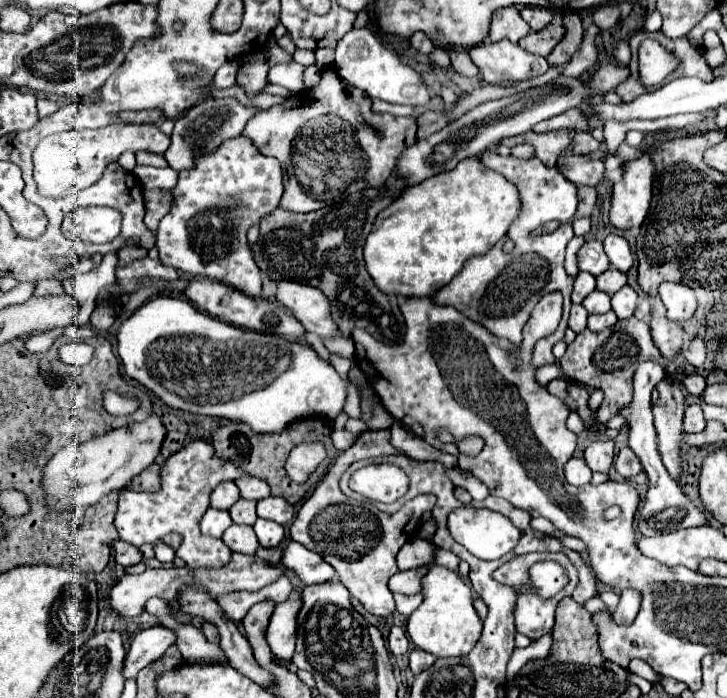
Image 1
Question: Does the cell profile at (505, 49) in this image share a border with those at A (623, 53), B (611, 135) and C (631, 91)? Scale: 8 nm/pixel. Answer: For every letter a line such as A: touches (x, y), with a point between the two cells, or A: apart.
A: apart
B: apart
C: apart

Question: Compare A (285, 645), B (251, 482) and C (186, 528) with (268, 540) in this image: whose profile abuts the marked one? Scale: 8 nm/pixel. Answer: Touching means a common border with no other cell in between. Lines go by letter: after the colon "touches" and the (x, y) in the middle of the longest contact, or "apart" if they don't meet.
A: apart
B: apart
C: apart

